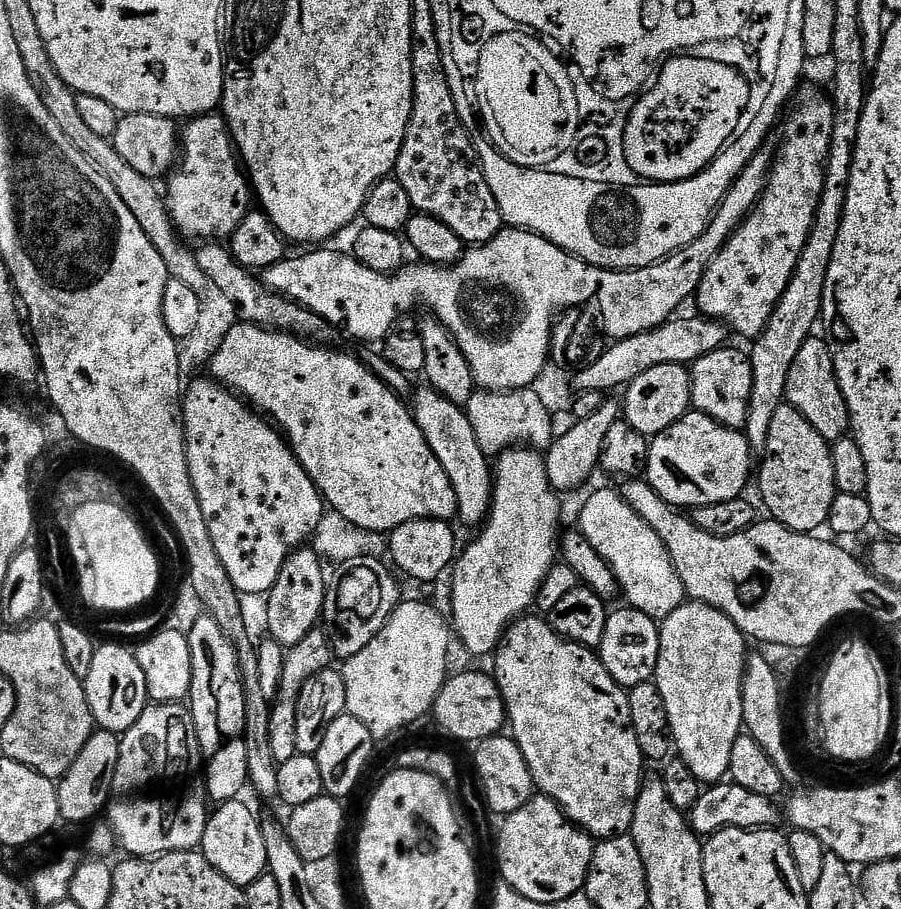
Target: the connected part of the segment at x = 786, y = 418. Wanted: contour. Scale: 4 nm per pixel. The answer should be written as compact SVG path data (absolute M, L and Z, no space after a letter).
M785 402L770 421L768 440L762 445L762 452L764 452L764 461L761 464L759 461L758 476L760 472L760 496L768 507L767 515L795 532L812 534L820 530L816 528L823 529L827 525L832 504L838 495L836 461L829 441L825 440L822 434L818 434L818 430L814 430L814 426L797 408Z

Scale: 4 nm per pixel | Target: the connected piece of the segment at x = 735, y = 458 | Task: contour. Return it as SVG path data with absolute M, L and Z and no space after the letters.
M692 410L665 432L651 437L646 479L667 504L680 510L738 500L745 495L748 475L754 472L752 452L753 445L743 431L725 428L711 416Z

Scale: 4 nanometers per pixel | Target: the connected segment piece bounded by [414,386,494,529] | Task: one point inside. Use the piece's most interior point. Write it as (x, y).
(445, 425)

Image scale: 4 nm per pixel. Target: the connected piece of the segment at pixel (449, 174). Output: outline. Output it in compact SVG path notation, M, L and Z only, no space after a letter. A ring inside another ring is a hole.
M435 31L424 32L421 36L419 33L418 43L414 48L414 67L416 93L412 103L412 117L400 157L396 160L395 179L400 181L402 190L410 194L410 202L417 213L438 218L443 224L450 226L450 230L454 230L454 234L458 234L458 238L463 240L465 245L488 244L500 233L502 227L500 207L486 182L486 174L476 154L472 135L469 134L468 126L460 116L453 81L451 84L447 74L444 73L445 65L442 63L440 42Z

